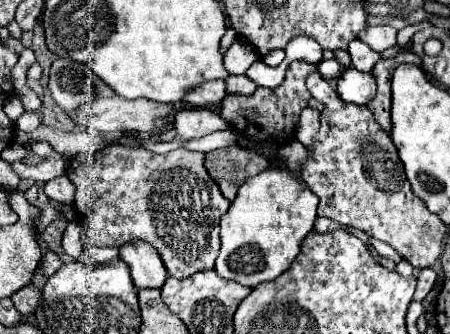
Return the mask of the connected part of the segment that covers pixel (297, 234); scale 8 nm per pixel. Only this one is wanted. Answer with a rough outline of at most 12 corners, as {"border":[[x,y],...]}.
{"border":[[289,169],[239,187],[217,273],[277,279],[313,229],[317,195]]}

